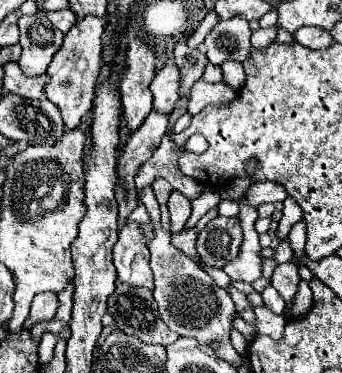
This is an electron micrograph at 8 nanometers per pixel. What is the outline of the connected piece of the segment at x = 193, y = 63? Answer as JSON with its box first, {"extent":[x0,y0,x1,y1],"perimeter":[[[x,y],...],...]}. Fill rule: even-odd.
{"extent":[170,44,208,126],"perimeter":[[[178,44],[174,50],[174,58],[176,66],[182,72],[182,86],[180,86],[180,100],[170,116],[170,126],[188,112],[188,98],[190,98],[190,90],[194,86],[194,82],[198,82],[204,74],[204,68],[208,64],[206,54],[200,52],[198,48],[188,48],[186,44]]]}

